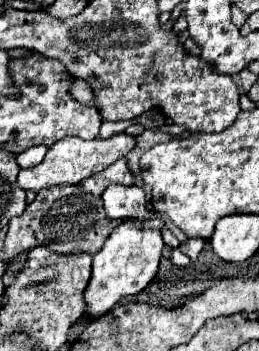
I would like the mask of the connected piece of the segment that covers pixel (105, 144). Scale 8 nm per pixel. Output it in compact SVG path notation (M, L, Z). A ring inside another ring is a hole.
M126 133L114 135L110 139L92 139L92 141L84 141L84 139L76 139L76 137L68 137L68 139L60 139L56 145L52 145L44 157L44 161L32 169L22 169L18 175L18 185L24 187L26 191L34 191L38 193L40 189L46 187L56 187L56 185L76 185L82 183L84 179L104 171L106 167L110 167L114 161L126 157L126 153L136 145L136 137L130 137Z

